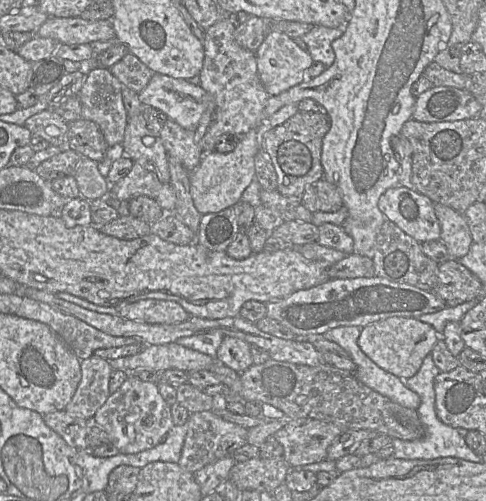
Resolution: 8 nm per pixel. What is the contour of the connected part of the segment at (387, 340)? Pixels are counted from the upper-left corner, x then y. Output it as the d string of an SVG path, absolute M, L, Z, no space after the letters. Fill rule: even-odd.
M391 317L361 328L358 346L381 369L406 380L418 372L437 341L438 333L431 325L415 318Z

